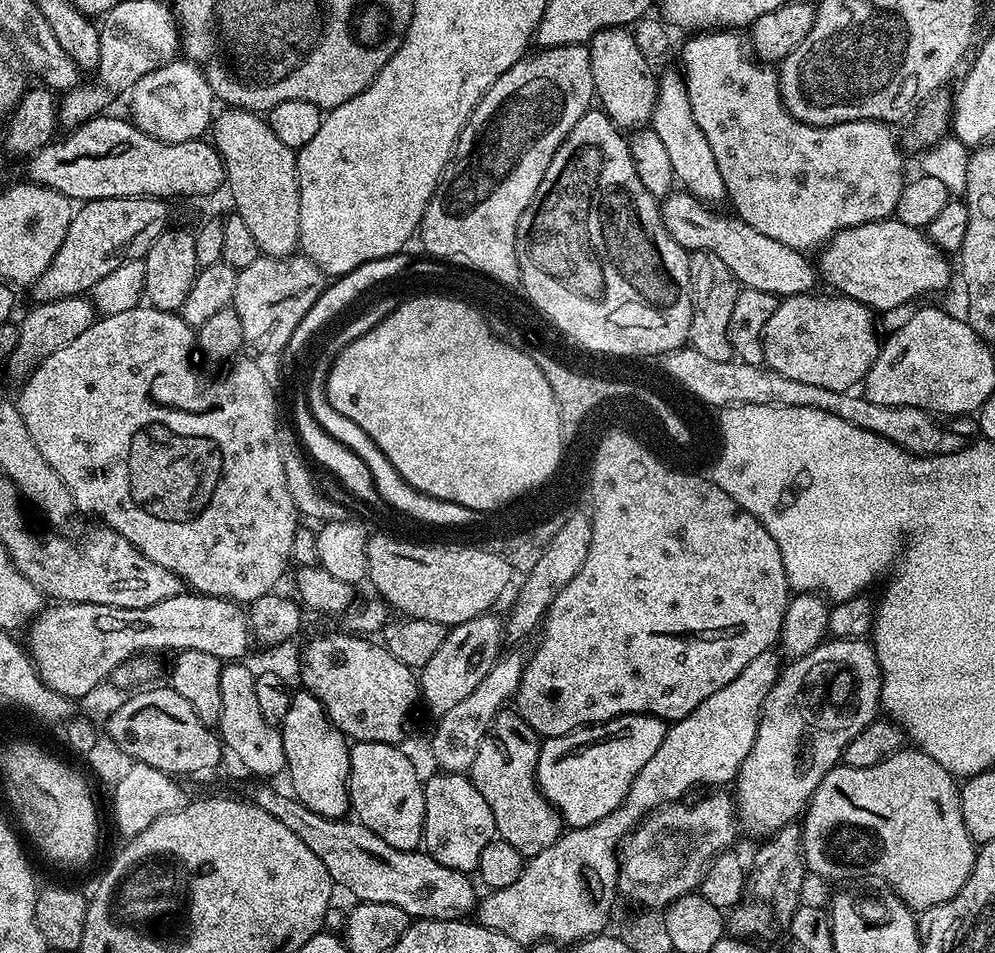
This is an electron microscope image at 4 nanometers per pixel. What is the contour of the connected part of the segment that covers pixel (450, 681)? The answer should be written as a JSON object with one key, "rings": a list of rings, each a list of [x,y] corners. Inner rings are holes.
{"rings":[[[485,614],[470,622],[462,622],[448,628],[446,642],[438,649],[438,654],[426,662],[426,666],[418,672],[418,692],[422,704],[433,712],[433,717],[440,717],[451,710],[462,698],[467,698],[474,691],[474,686],[490,674],[490,670],[502,655],[500,643],[505,643],[504,626],[501,617],[496,614]]]}

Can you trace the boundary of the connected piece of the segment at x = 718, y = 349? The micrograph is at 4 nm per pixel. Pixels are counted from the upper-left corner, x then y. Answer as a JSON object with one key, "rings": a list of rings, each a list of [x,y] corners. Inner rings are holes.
{"rings":[[[693,251],[688,265],[692,283],[692,322],[688,335],[690,346],[715,361],[731,360],[734,356],[729,336],[731,315],[734,314],[734,302],[738,302],[742,286],[734,274],[730,274],[730,266],[726,266],[726,262],[722,262],[722,258],[713,252]]]}

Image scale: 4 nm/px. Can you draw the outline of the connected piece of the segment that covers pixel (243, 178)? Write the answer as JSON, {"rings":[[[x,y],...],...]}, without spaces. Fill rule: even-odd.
{"rings":[[[231,106],[217,111],[210,129],[211,143],[224,160],[226,192],[232,195],[235,215],[246,222],[254,242],[258,242],[261,253],[266,256],[290,256],[300,247],[300,195],[298,194],[298,170],[296,169],[296,152],[286,142],[281,142],[270,130],[263,115],[247,112],[245,108]]]}

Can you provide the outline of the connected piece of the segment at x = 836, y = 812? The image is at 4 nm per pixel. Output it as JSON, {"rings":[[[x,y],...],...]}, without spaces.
{"rings":[[[912,746],[874,766],[831,768],[802,813],[800,837],[811,875],[824,880],[877,876],[913,910],[954,898],[966,886],[978,851],[962,822],[960,793],[952,773]]]}

